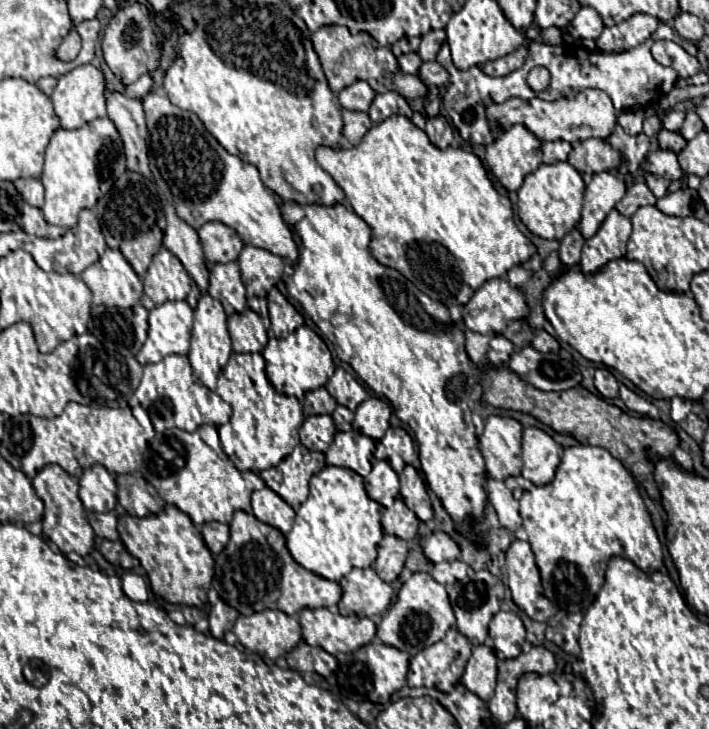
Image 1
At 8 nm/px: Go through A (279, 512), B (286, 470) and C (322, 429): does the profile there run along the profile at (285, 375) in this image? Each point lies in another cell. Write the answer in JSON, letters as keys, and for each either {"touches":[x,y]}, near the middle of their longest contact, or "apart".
{"A":"apart","B":"apart","C":"apart"}

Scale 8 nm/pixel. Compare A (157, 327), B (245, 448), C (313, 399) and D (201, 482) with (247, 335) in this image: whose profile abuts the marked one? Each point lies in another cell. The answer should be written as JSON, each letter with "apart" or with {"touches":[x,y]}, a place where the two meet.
{"A":"apart","B":{"touches":[247,352]},"C":"apart","D":"apart"}

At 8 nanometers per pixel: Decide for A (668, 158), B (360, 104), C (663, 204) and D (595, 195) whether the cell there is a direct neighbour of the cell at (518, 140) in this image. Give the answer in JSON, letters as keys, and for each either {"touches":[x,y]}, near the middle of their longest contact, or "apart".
{"A":"apart","B":"apart","C":"apart","D":"apart"}

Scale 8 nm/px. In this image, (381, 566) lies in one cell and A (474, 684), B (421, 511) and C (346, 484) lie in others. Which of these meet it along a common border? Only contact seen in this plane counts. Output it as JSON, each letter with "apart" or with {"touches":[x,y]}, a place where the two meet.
{"A":"apart","B":"apart","C":{"touches":[376,550]}}

